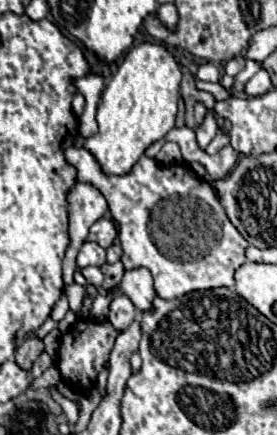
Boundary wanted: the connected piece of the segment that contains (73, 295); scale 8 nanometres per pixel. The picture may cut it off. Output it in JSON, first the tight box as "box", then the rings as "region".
{"box":[66,284,86,312],"region":[[[72,284],[66,288],[66,294],[68,294],[68,302],[70,302],[70,310],[72,312],[78,312],[80,310],[80,304],[82,300],[86,298],[86,288],[80,286],[80,284]]]}

